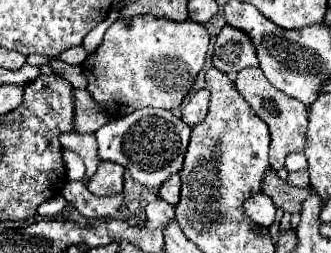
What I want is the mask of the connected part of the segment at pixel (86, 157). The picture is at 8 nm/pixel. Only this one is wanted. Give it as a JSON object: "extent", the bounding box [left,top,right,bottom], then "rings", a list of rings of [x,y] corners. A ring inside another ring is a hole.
{"extent":[60,132,100,178],"rings":[[[70,132],[70,134],[62,134],[60,136],[60,142],[64,148],[68,150],[74,150],[76,154],[80,154],[80,158],[84,160],[86,164],[86,174],[88,178],[94,176],[98,164],[100,164],[100,158],[98,158],[98,144],[96,144],[96,138],[94,134],[80,134],[80,132]]]}

